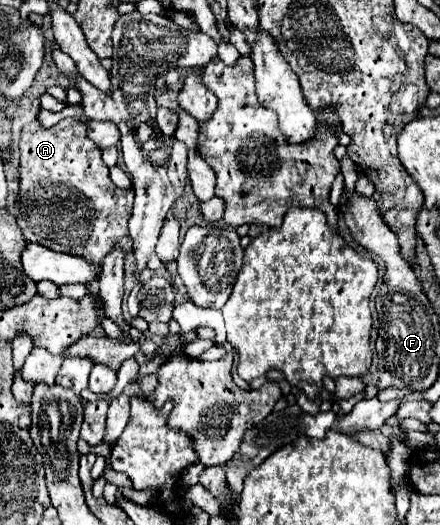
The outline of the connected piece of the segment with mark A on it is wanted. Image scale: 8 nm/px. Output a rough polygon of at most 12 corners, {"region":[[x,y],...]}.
{"region":[[73,117],[21,129],[17,225],[97,265],[131,249],[117,187]]}

